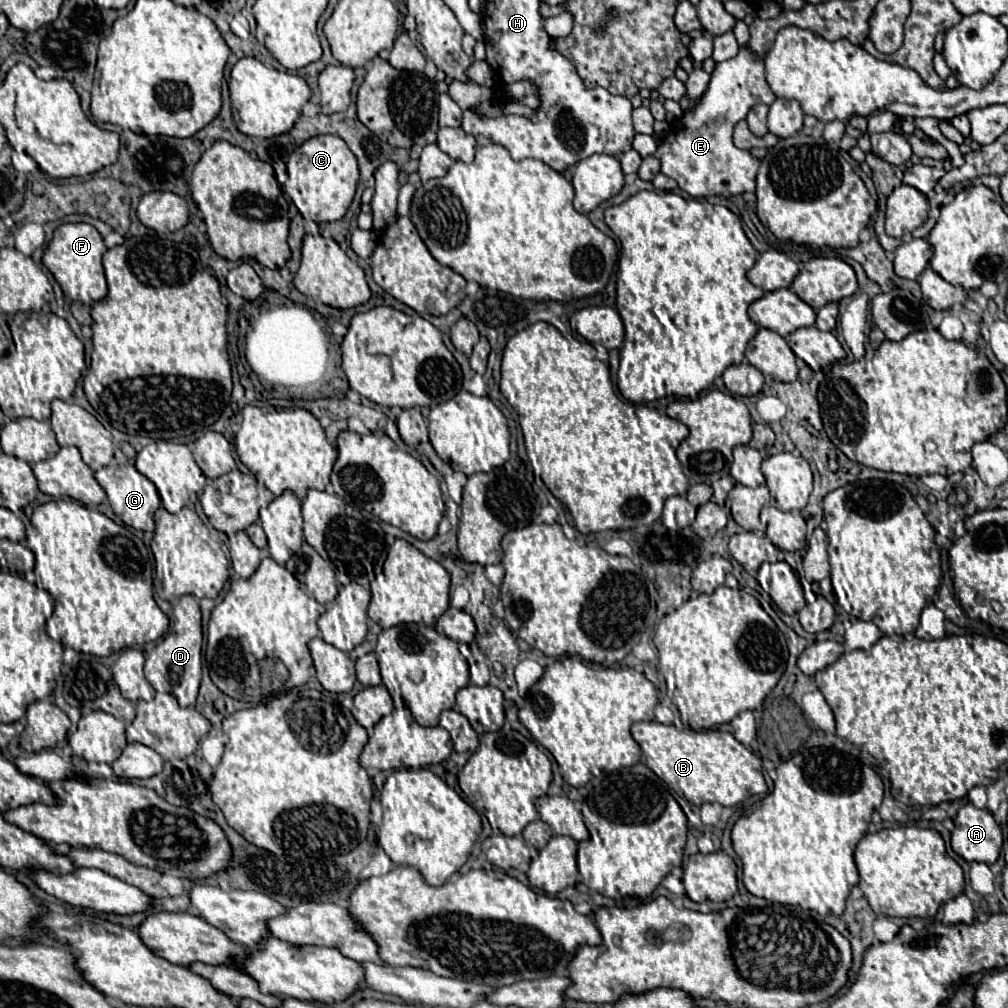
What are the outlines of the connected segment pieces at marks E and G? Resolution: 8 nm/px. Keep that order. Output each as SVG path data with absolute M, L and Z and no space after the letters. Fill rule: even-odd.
M738 21L734 35L740 45L738 55L728 61L716 63L716 69L710 75L708 89L694 107L690 105L688 95L680 99L683 115L666 131L654 153L654 157L660 161L660 171L676 179L678 187L690 197L730 197L742 195L746 191L756 191L756 173L760 159L756 159L750 151L738 149L732 143L732 129L738 121L746 119L750 107L758 103L774 103L776 95L766 83L764 61L746 49L748 25L744 21Z
M106 465L96 471L96 481L106 491L114 513L128 525L140 531L154 531L154 511L161 506L161 499L154 483L148 481L134 465Z

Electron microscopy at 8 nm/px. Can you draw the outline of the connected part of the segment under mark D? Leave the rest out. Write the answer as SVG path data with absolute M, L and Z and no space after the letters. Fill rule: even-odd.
M194 595L180 597L178 605L174 607L172 627L168 635L162 637L146 655L144 675L156 691L174 695L180 707L192 707L196 703L198 685L202 678L202 614Z

